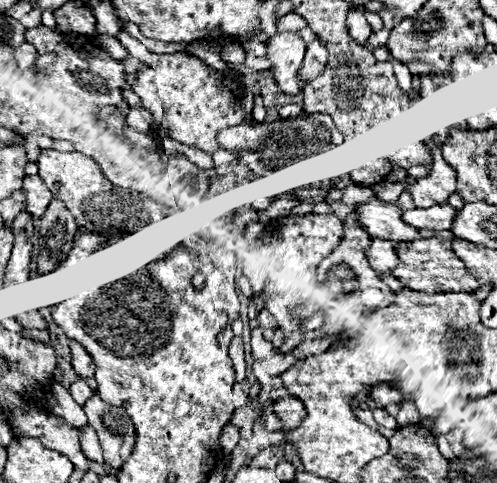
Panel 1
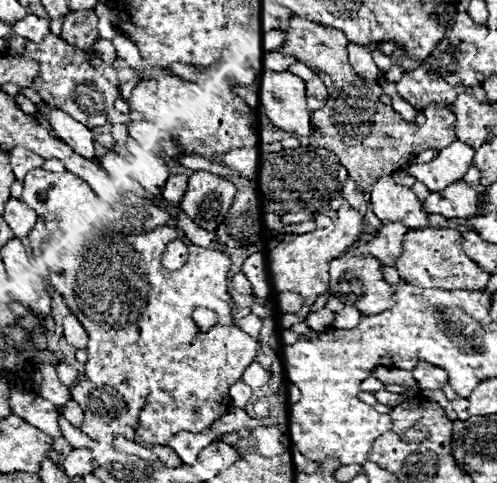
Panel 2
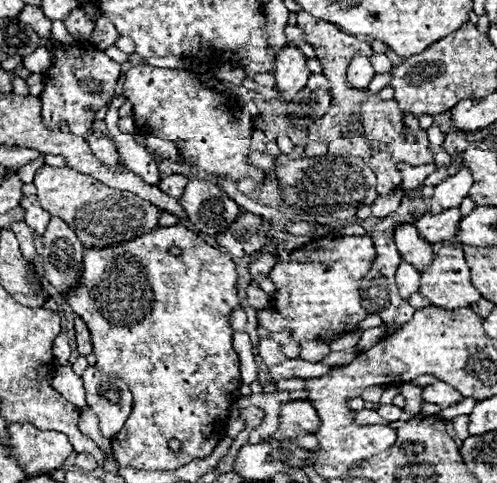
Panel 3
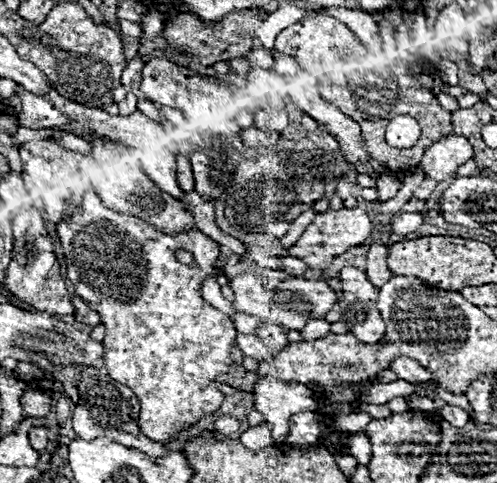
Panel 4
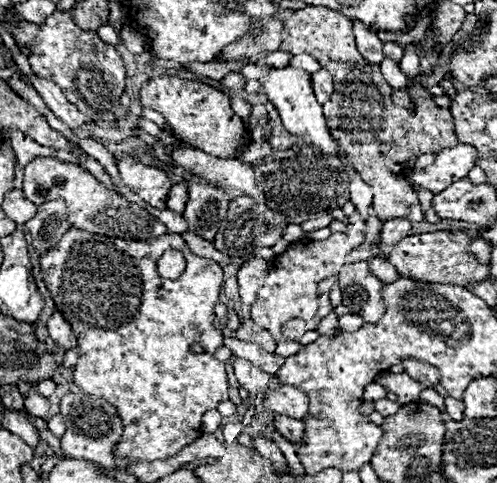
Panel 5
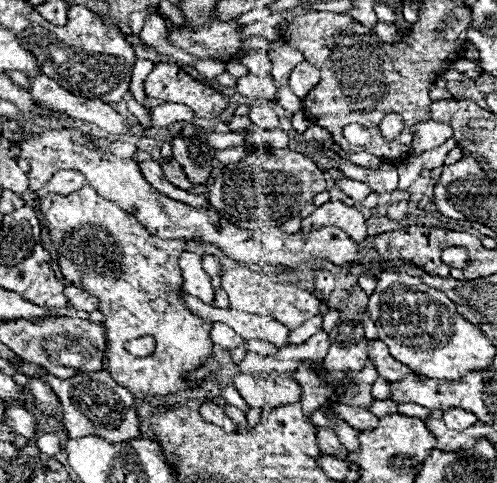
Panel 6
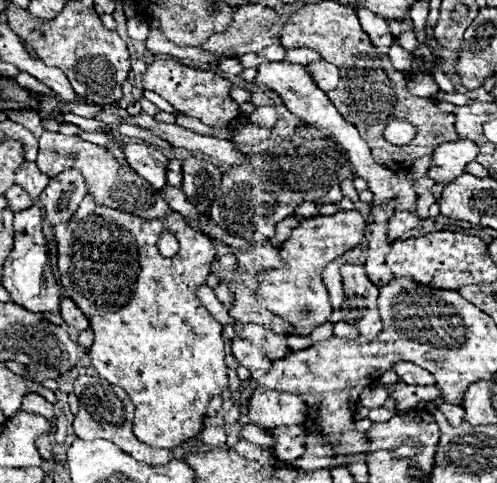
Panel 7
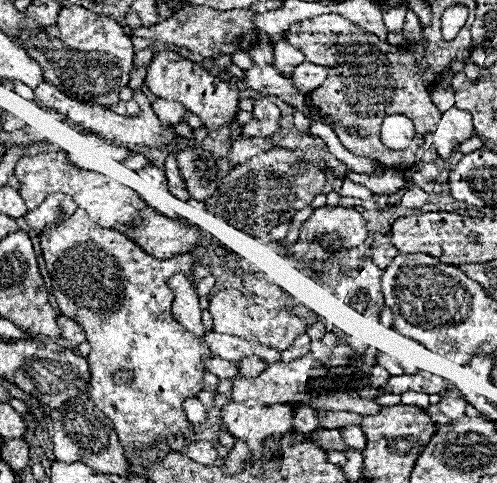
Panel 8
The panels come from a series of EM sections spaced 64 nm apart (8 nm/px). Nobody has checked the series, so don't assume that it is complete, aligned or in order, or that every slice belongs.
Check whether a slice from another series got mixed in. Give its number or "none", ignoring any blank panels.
none

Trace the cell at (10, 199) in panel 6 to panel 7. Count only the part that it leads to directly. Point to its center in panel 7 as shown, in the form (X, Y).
(18, 201)

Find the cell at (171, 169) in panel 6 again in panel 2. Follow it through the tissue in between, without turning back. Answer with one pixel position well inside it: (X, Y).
(176, 186)

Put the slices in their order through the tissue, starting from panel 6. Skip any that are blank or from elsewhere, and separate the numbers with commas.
6, 8, 4, 7, 5, 2, 1, 3

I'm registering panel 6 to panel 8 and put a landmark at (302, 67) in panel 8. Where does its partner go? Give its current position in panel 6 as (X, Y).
(300, 70)

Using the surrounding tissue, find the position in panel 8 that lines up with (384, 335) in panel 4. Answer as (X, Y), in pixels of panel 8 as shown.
(388, 317)

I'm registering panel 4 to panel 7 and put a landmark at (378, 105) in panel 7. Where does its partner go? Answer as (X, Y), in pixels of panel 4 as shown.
(381, 108)

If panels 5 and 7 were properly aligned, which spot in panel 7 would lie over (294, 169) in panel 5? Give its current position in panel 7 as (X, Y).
(298, 150)

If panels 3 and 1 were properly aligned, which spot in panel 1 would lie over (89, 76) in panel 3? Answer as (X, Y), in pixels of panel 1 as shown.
(91, 74)

